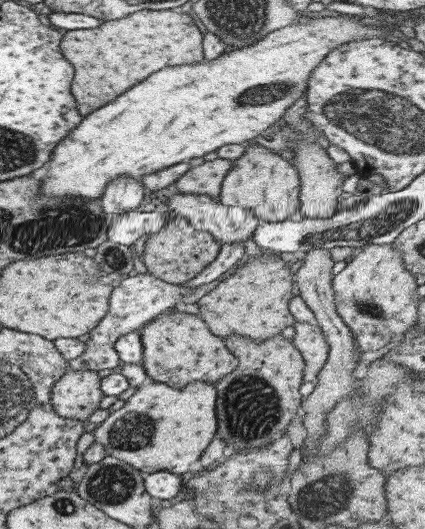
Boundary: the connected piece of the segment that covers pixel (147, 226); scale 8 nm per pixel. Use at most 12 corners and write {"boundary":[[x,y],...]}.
{"boundary":[[131,211],[115,217],[106,240],[132,245],[159,232],[175,213]]}

